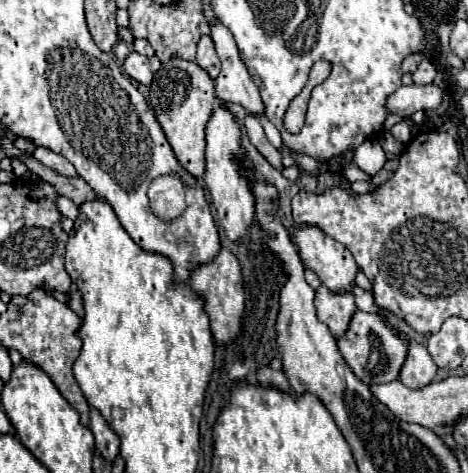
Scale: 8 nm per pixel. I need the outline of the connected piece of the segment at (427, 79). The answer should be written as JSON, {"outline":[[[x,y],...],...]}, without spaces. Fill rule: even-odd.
{"outline":[[[423,59],[423,61],[419,63],[419,67],[417,67],[417,71],[415,71],[411,77],[413,77],[413,83],[415,83],[415,85],[429,85],[429,83],[433,83],[435,75],[437,75],[437,71],[435,71],[435,67],[431,65],[431,61]]]}

